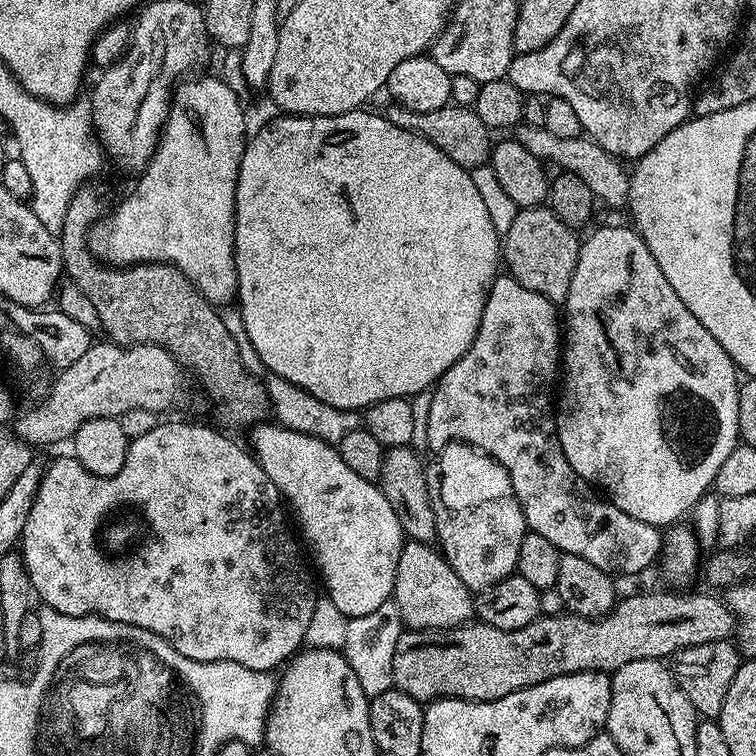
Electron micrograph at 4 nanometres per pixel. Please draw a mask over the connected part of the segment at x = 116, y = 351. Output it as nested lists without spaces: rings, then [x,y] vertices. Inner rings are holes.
[[[111,342],[103,343],[92,343],[90,350],[86,350],[86,354],[82,354],[82,358],[78,358],[78,362],[63,369],[57,375],[60,376],[57,380],[55,377],[46,393],[46,398],[33,403],[15,421],[15,435],[25,440],[29,446],[60,444],[63,440],[65,443],[71,441],[77,430],[88,420],[107,416],[119,418],[122,414],[126,414],[126,410],[138,410],[139,408],[163,414],[167,408],[172,408],[187,398],[188,388],[184,385],[185,369],[180,367],[179,362],[173,358],[163,344],[129,344],[125,346]]]

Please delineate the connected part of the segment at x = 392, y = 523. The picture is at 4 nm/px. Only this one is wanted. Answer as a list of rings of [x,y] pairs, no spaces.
[[[261,422],[251,429],[252,444],[256,461],[266,470],[266,478],[274,482],[281,497],[292,503],[292,512],[300,523],[300,532],[308,539],[308,548],[316,559],[315,571],[320,571],[319,579],[326,591],[327,599],[342,610],[346,617],[365,616],[387,600],[392,599],[394,578],[398,570],[398,558],[402,554],[406,537],[394,514],[394,506],[386,502],[379,487],[373,481],[354,474],[346,462],[342,462],[339,451],[326,441],[310,434],[298,433],[281,427],[276,422]]]

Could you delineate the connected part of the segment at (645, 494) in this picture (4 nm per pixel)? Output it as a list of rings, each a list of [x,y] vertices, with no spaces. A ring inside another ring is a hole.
[[[612,224],[609,228],[596,228],[587,237],[583,237],[578,254],[578,266],[574,266],[574,278],[570,278],[570,294],[564,299],[562,316],[566,327],[562,332],[562,384],[564,389],[558,392],[556,413],[556,437],[560,439],[562,454],[566,454],[566,462],[574,466],[574,474],[578,474],[587,484],[595,486],[606,497],[609,504],[618,506],[630,518],[638,518],[638,522],[652,524],[655,528],[675,525],[689,515],[696,503],[709,495],[715,485],[716,475],[722,462],[730,455],[740,440],[738,430],[738,390],[741,381],[736,380],[738,369],[730,354],[718,346],[714,334],[686,310],[686,302],[674,294],[674,286],[666,282],[666,274],[662,274],[658,262],[654,262],[654,254],[646,246],[646,242],[635,227],[619,228]]]

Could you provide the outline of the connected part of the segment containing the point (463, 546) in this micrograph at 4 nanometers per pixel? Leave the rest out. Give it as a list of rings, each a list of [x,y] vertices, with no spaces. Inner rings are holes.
[[[438,494],[433,495],[432,505],[436,511],[436,540],[439,551],[443,552],[444,559],[448,561],[454,574],[462,578],[469,592],[485,592],[490,586],[502,582],[516,572],[518,550],[522,550],[522,540],[530,529],[522,514],[522,506],[515,496],[482,502],[482,506],[471,508],[468,512],[452,512]]]

